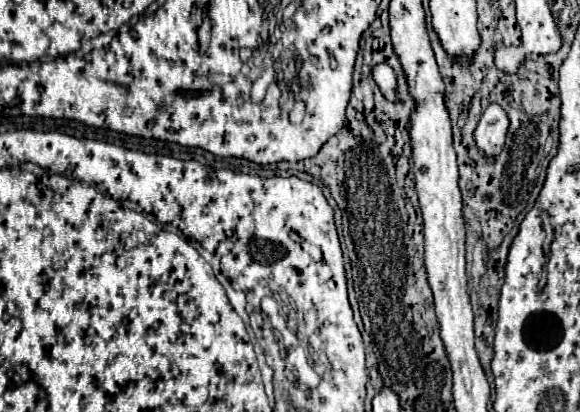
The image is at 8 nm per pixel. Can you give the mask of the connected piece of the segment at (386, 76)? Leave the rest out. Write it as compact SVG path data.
M378 63L378 65L372 69L372 75L374 75L374 81L376 81L376 85L380 87L382 95L384 95L388 101L390 101L392 97L398 101L398 93L396 93L398 83L396 83L396 73L394 73L394 69L392 69L388 63Z

